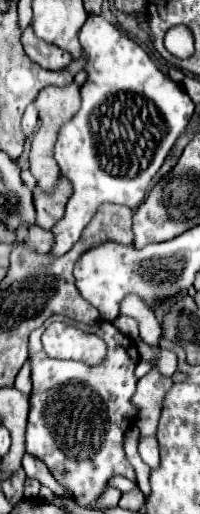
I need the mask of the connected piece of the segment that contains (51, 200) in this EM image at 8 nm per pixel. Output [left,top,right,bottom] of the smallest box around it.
[34,178,70,230]

